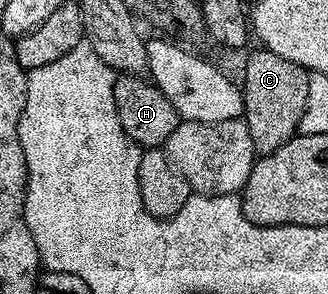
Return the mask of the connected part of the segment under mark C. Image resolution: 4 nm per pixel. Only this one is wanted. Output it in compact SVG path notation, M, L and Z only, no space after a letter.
M264 47L257 50L245 61L245 85L243 81L243 96L245 112L243 119L247 123L247 131L251 131L251 143L254 154L264 155L279 151L300 130L300 121L303 119L304 109L308 107L308 83L310 74L303 67L291 63L291 59L283 59L275 55L275 51Z

